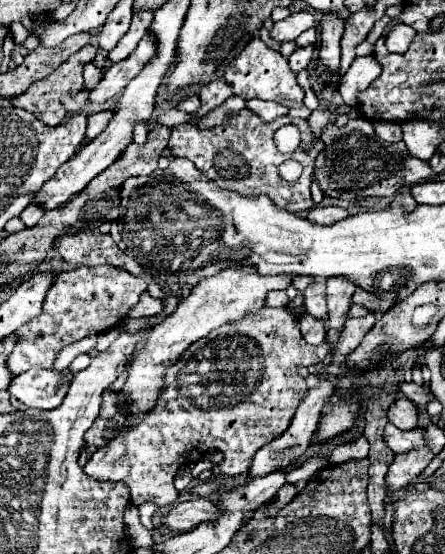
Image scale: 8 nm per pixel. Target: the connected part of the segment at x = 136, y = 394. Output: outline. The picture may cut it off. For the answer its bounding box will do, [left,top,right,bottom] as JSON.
[123,266,293,416]

